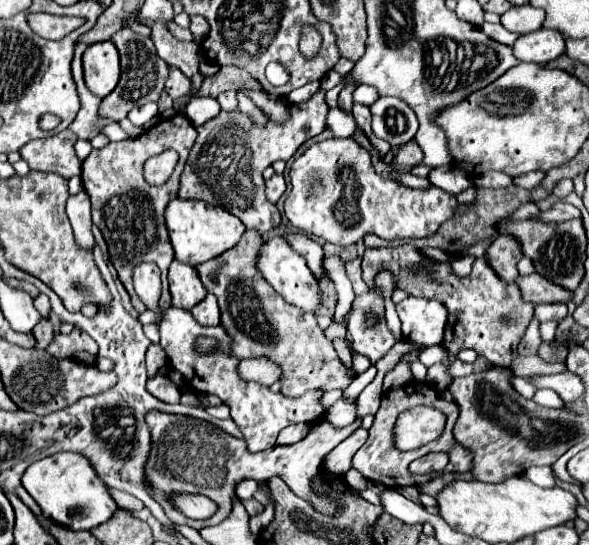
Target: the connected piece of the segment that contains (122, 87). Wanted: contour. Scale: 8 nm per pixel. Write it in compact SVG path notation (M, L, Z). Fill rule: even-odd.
M121 30L111 40L117 44L117 50L121 52L121 80L119 80L117 88L107 98L103 98L103 102L99 106L99 116L119 122L135 106L143 106L145 102L159 100L159 94L163 92L163 86L165 86L165 80L169 74L169 66L157 56L155 48L151 48L151 40L147 40L145 36L141 36L133 30Z

